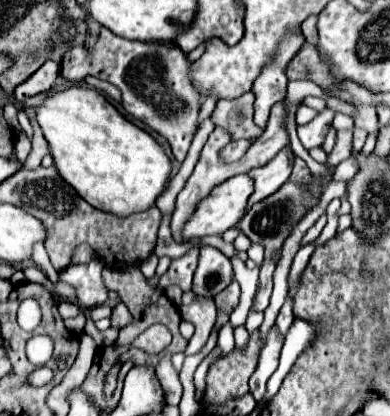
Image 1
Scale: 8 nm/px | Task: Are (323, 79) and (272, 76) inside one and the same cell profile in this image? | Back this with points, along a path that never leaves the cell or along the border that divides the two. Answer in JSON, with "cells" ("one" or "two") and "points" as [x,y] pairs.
{"cells":"two","points":[[288,81],[285,68],[306,41]]}

